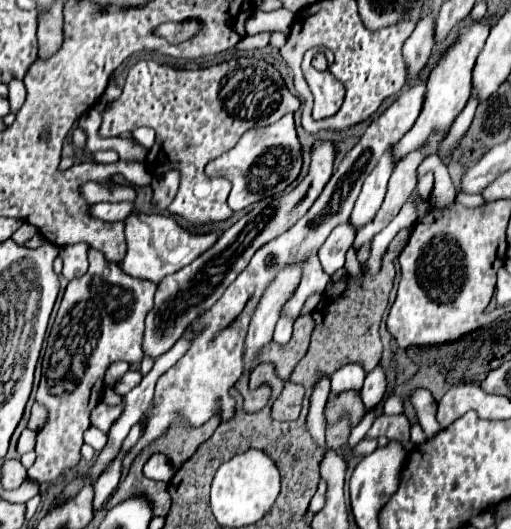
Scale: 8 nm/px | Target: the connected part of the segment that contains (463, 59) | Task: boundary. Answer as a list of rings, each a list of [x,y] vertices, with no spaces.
[[[482,22],[460,28],[458,42],[444,52],[444,56],[440,58],[436,70],[430,74],[430,78],[426,82],[426,96],[424,96],[424,104],[422,104],[422,112],[420,112],[418,120],[408,130],[408,134],[404,134],[404,138],[400,138],[400,142],[394,146],[392,156],[394,156],[396,162],[400,158],[404,158],[406,154],[422,148],[432,134],[446,134],[452,128],[456,116],[464,110],[464,106],[466,106],[466,102],[470,98],[472,68],[474,68],[474,62],[476,62],[480,50],[484,48],[488,32],[490,32],[490,28],[486,24],[482,24]]]

